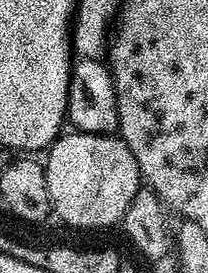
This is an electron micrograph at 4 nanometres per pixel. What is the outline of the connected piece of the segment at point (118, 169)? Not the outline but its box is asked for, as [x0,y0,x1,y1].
[43,131,143,229]

